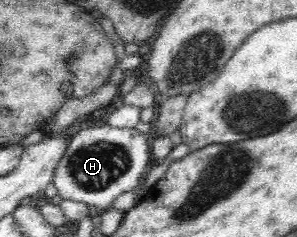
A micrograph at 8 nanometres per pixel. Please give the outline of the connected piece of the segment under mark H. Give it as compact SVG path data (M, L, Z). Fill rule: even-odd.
M106 123L81 130L69 138L52 182L63 201L83 203L94 211L105 212L114 208L114 202L121 194L139 192L141 180L147 176L149 162L151 151L147 134L138 132L136 128L117 128Z

